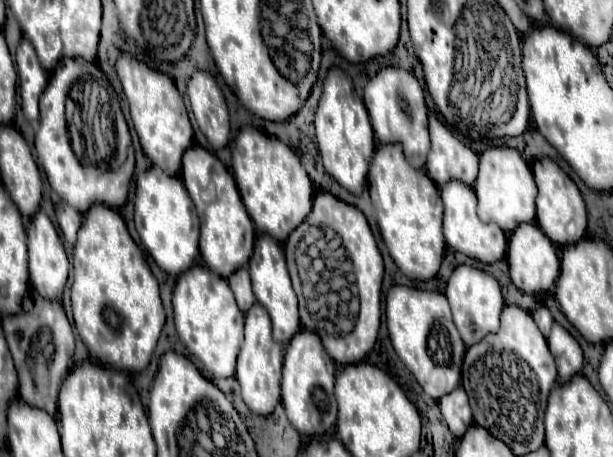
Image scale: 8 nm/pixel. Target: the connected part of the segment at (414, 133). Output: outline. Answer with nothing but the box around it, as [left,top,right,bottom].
[363,67,431,169]

